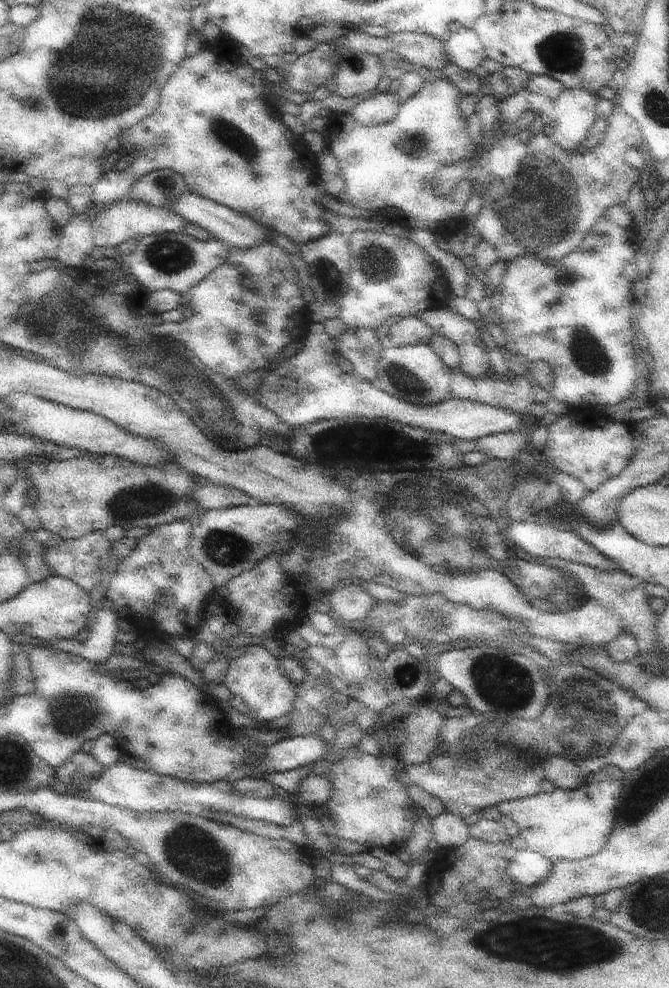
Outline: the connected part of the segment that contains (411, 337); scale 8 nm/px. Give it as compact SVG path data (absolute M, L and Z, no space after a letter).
M408 315L389 328L387 343L394 347L426 344L433 334L433 328L424 319Z

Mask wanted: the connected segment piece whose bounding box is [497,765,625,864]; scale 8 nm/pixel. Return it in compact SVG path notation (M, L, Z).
M606 765L600 772L591 774L586 783L576 790L564 790L556 787L551 793L540 792L531 797L514 801L502 801L497 807L504 819L510 818L519 828L519 839L525 848L530 848L542 856L548 857L552 864L560 859L578 860L598 854L613 833L618 803L622 794L624 771L614 765Z

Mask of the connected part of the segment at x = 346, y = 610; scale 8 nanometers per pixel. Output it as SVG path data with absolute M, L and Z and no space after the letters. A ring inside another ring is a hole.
M345 580L329 592L332 614L340 616L345 622L365 620L371 608L377 603L358 581Z

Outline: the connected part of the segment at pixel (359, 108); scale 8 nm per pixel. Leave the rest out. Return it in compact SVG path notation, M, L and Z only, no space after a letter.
M389 91L375 92L360 98L348 114L362 126L371 127L390 122L398 114L401 100L397 93Z

